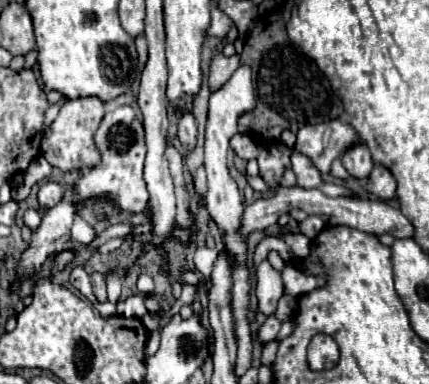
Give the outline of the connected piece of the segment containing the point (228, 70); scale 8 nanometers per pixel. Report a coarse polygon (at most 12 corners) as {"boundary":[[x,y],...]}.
{"boundary":[[215,55],[209,89],[219,89],[239,67],[241,57]]}

